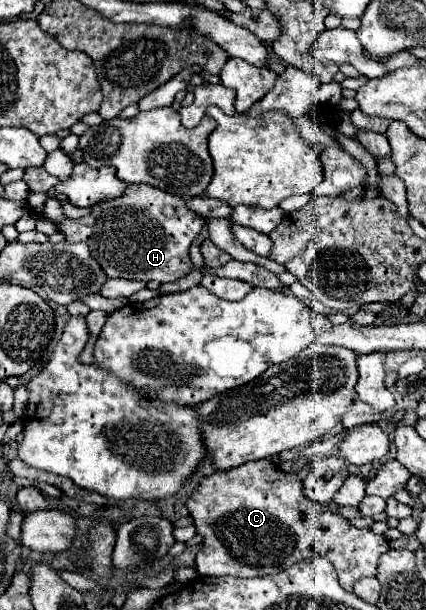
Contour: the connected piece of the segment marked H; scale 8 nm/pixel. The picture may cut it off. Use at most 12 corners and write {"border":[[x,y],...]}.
{"border":[[130,185],[66,221],[106,277],[176,281],[204,219],[178,195]]}

